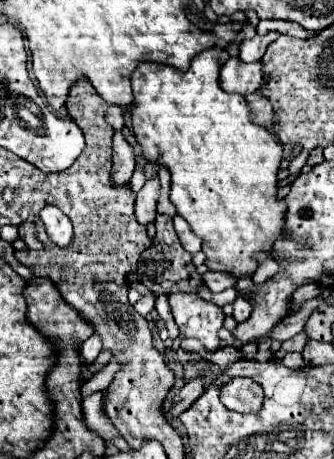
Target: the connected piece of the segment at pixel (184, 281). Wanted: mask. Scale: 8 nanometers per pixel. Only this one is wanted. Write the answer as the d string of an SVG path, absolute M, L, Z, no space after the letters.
M157 213L157 219L155 219L155 227L157 227L157 233L153 237L153 243L149 245L149 249L145 249L139 257L139 267L137 267L137 275L139 275L139 281L153 293L177 293L177 291L183 291L183 293L195 293L199 287L205 285L203 277L197 273L193 261L191 261L191 255L183 249L183 245L179 243L177 239L177 233L173 229L173 221L171 217L167 215L161 215Z

